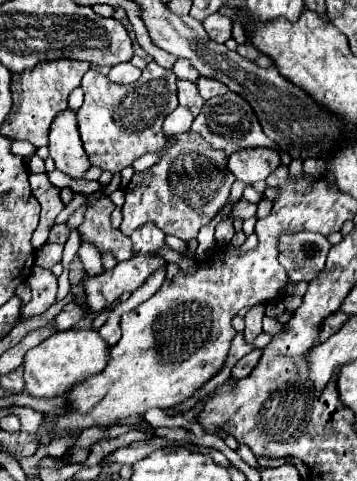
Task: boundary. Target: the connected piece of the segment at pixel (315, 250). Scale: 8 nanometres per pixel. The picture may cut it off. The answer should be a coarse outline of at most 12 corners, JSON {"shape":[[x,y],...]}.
{"shape":[[320,233],[280,239],[280,263],[290,281],[312,281],[330,241]]}

